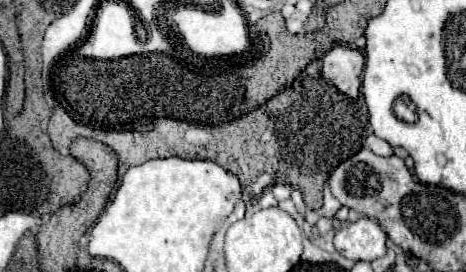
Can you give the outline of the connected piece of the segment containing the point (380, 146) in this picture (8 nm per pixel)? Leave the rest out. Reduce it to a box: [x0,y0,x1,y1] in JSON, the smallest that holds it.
[364,135,392,157]

